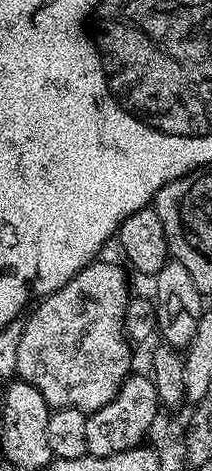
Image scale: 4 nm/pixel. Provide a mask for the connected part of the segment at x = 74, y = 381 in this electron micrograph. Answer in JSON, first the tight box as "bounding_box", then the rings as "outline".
{"bounding_box":[16,259,133,415],"outline":[[[98,259],[94,261],[92,265],[78,271],[69,282],[63,287],[59,287],[59,291],[55,291],[50,297],[40,298],[35,305],[37,310],[35,310],[33,314],[30,312],[28,316],[24,318],[24,321],[26,320],[25,325],[23,324],[20,328],[21,338],[19,339],[16,376],[22,381],[31,383],[31,387],[35,387],[39,391],[39,395],[43,395],[43,399],[47,399],[50,410],[78,409],[86,415],[93,413],[99,407],[111,403],[111,399],[115,399],[119,387],[131,376],[132,369],[129,368],[133,365],[133,353],[129,350],[131,341],[129,337],[126,336],[125,331],[125,312],[128,309],[128,303],[131,298],[131,292],[129,292],[130,274],[126,272],[124,268],[122,269],[123,270],[113,261]]]}

